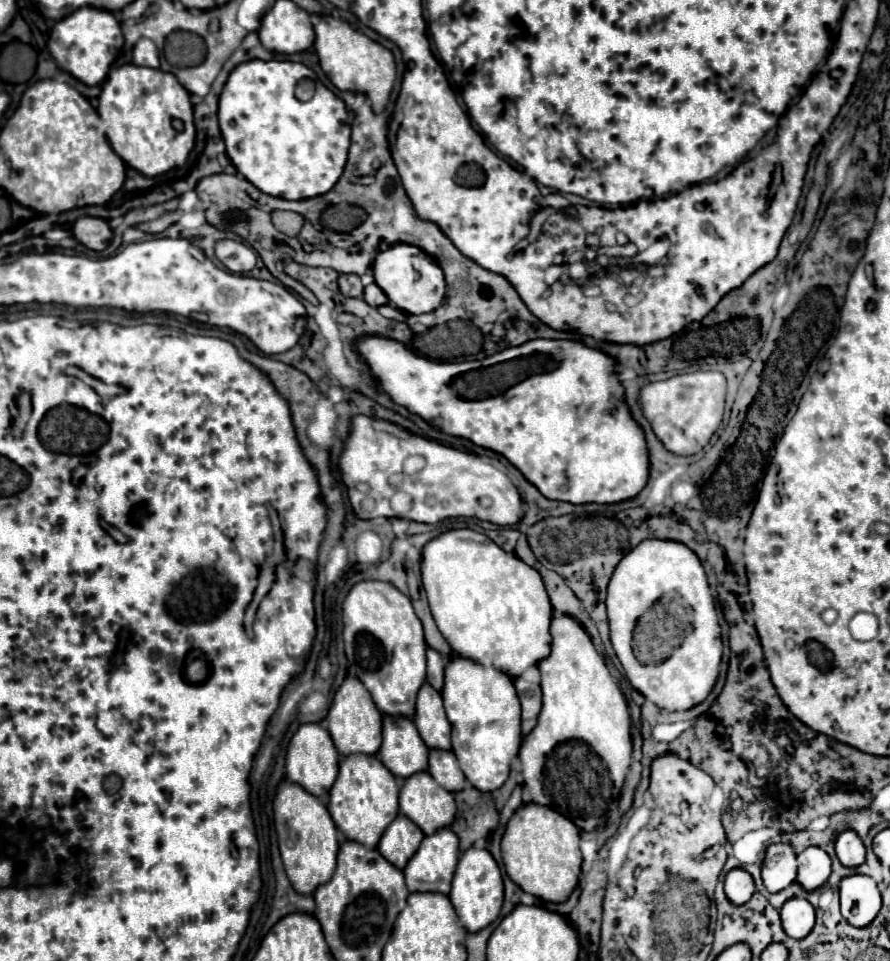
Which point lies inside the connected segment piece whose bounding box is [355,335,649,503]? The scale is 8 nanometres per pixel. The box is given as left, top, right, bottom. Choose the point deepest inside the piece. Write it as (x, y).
(550, 411)

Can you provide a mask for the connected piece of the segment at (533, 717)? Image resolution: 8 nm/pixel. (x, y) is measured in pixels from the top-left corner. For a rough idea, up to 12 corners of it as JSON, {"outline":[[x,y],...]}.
{"outline":[[537,667],[515,679],[521,701],[521,735],[537,723],[541,689]]}

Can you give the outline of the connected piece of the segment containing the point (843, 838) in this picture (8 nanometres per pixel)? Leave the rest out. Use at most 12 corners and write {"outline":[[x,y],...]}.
{"outline":[[853,829],[839,833],[835,853],[843,865],[865,861],[863,839]]}

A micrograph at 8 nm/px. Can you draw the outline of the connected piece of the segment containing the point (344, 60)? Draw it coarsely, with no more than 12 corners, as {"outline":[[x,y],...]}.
{"outline":[[321,15],[315,51],[337,89],[377,113],[395,83],[389,49]]}

